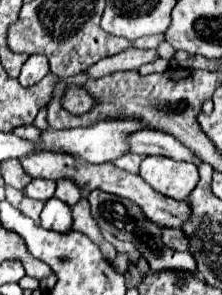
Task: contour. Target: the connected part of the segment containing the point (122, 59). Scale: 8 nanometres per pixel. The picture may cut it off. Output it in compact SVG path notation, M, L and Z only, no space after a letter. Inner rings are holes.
M126 48L124 52L120 52L120 54L116 54L116 56L110 56L110 58L100 60L98 64L90 66L86 72L88 72L92 78L100 78L100 76L106 76L106 74L112 74L112 72L118 72L118 70L136 70L136 68L140 68L142 64L154 62L156 58L158 58L158 52L156 52L156 50Z

